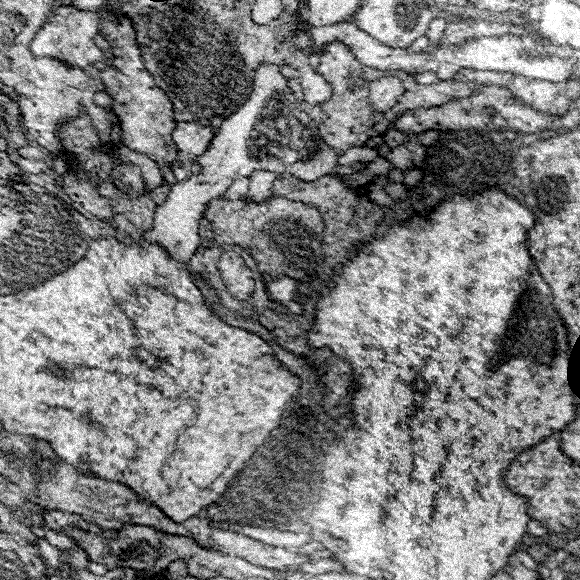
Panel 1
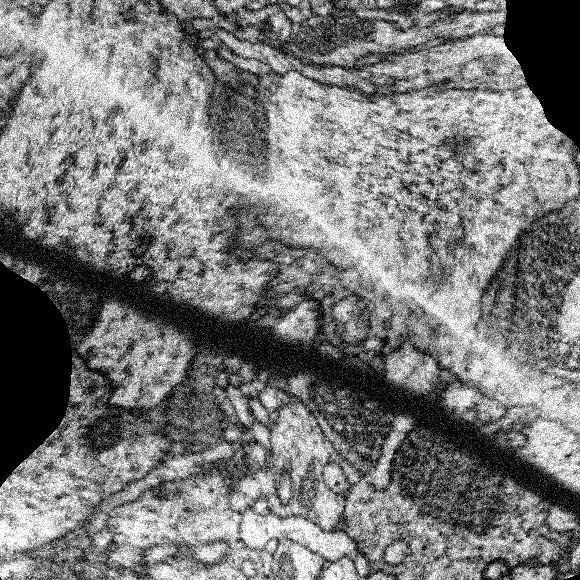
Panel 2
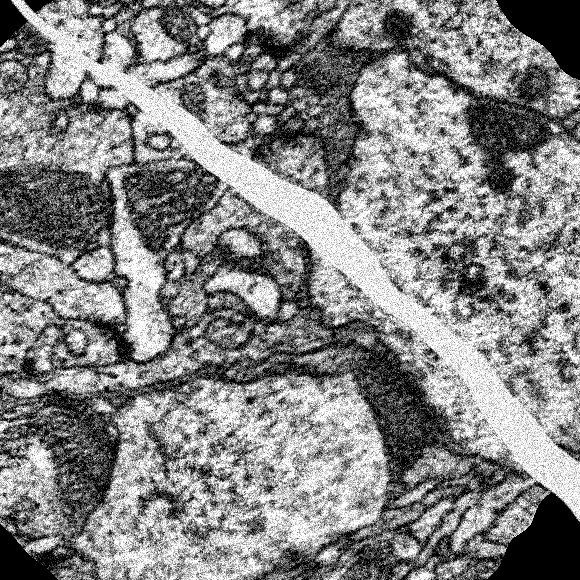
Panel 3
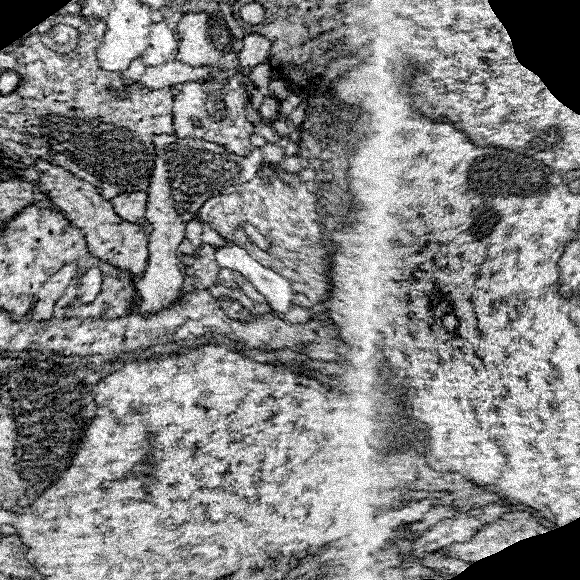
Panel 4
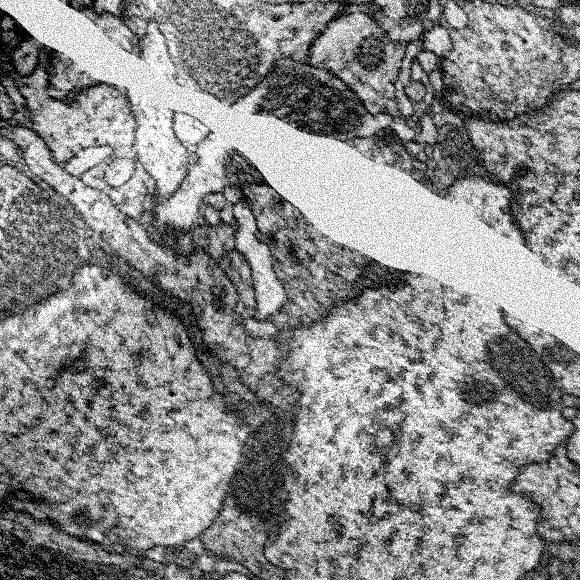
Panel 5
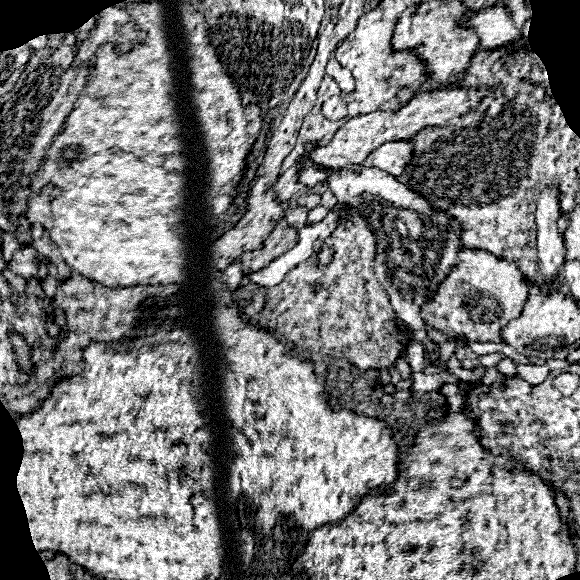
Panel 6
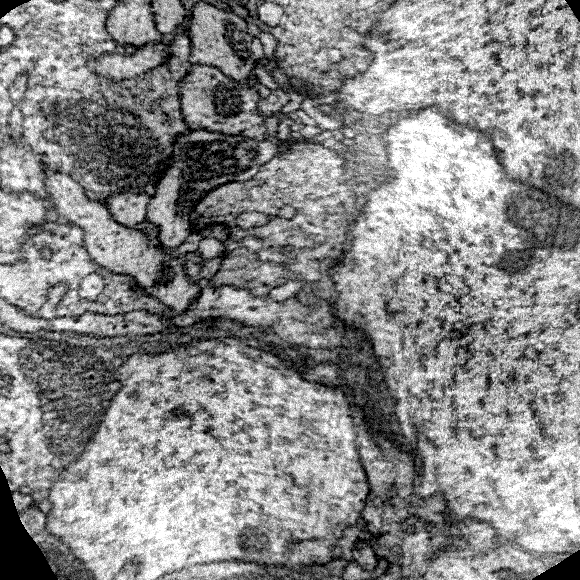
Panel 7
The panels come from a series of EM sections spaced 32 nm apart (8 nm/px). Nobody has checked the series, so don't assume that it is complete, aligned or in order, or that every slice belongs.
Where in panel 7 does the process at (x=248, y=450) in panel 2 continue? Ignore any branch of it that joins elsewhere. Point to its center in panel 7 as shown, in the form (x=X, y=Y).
(x=269, y=106)

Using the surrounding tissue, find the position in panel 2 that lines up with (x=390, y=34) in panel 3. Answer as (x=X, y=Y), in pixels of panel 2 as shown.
(x=117, y=426)

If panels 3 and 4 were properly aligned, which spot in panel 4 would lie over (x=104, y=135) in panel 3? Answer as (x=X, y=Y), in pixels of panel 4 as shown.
(x=148, y=104)

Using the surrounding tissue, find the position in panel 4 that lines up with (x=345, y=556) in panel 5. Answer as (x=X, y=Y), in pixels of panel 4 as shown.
(x=493, y=429)

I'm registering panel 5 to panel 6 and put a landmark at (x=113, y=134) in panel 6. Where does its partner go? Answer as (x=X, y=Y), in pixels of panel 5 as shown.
(x=63, y=489)

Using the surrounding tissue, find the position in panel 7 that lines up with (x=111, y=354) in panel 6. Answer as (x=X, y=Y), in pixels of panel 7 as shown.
(x=425, y=468)

